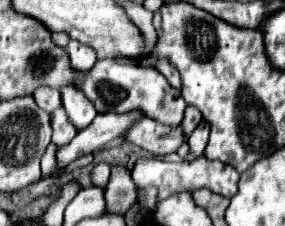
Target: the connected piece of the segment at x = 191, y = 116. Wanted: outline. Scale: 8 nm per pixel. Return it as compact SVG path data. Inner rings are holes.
M188 106L186 112L184 112L184 120L182 120L182 126L184 126L184 136L190 136L192 130L198 126L198 122L202 120L202 114L198 108L194 106Z

